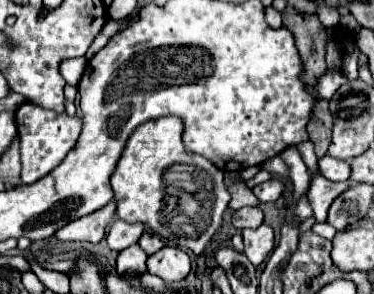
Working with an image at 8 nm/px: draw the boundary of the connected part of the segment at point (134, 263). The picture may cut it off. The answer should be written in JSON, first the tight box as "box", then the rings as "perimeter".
{"box":[116,244,148,278],"perimeter":[[[132,244],[118,254],[116,270],[122,278],[134,278],[134,276],[146,272],[146,258],[148,256],[144,254],[144,250],[138,244]]]}

